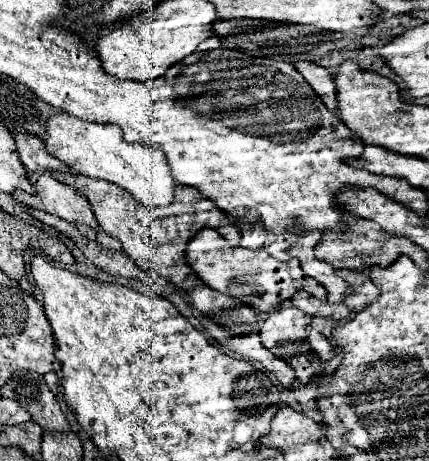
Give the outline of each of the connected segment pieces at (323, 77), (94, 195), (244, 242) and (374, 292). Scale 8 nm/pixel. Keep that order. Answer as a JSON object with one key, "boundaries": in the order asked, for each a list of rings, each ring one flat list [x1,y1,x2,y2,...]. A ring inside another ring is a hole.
{"boundaries":[[[295,62,295,68,311,84,311,88,321,96,323,104,335,114,335,70,321,68,313,62]],[[53,172,53,178,75,188,81,192,99,222,99,226,113,238,117,238,123,244,123,250,127,256,145,272,159,274,161,278,171,280,181,288,187,296,191,296,189,286,195,282,199,284,201,280,191,272,187,260,185,260,185,248,187,240,199,232,199,228,207,228,209,224,233,224,225,212,221,212,213,200,203,198,203,194,197,188,187,188,187,186,177,186,175,190,175,202,165,206,165,208,143,208,139,206,133,196,105,180,93,180,87,176,75,176,75,174,63,174,63,172]],[[257,224,257,226,247,226,241,234,241,246,251,248,251,250,259,250,263,248,263,240,265,240,265,230]],[[367,280,363,286,355,288,353,296,347,298,347,308,349,308,351,312,361,312,361,310,365,310,371,302,375,302,375,300,379,298,379,294,381,294,379,288,377,288,371,280]]]}

